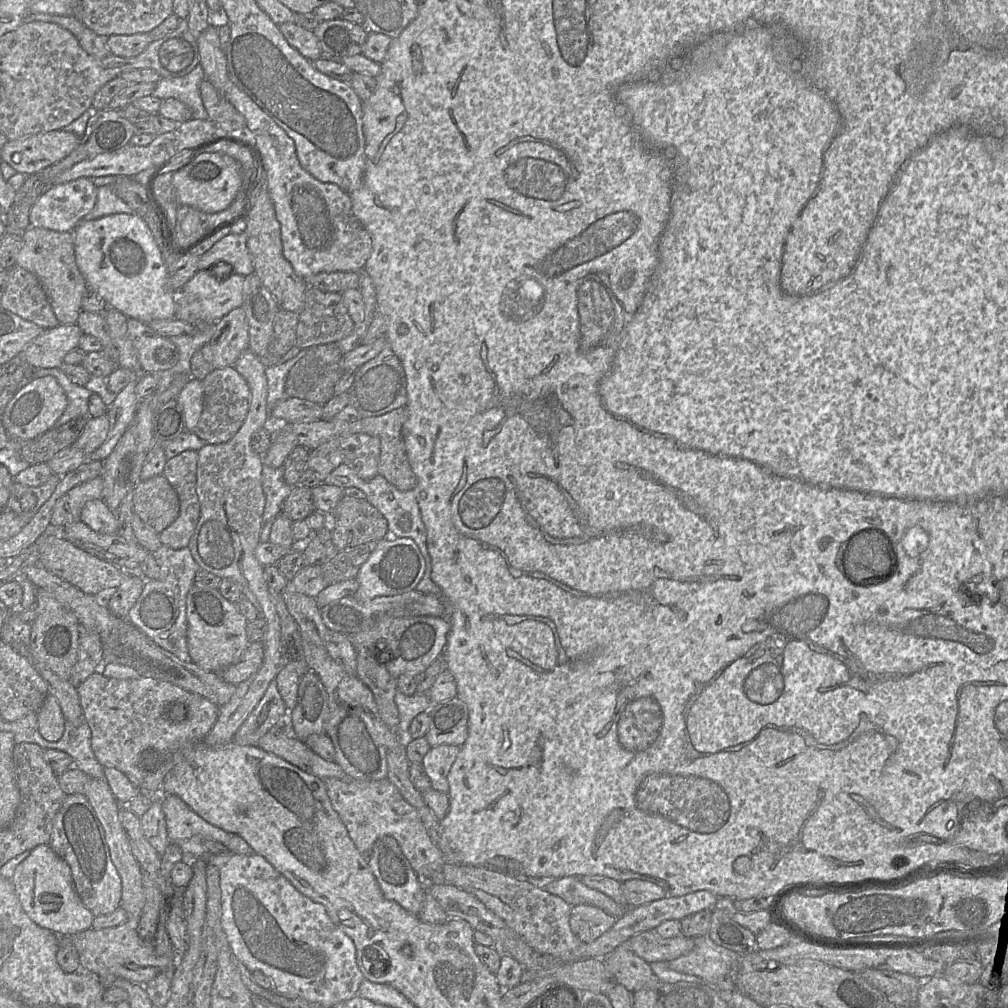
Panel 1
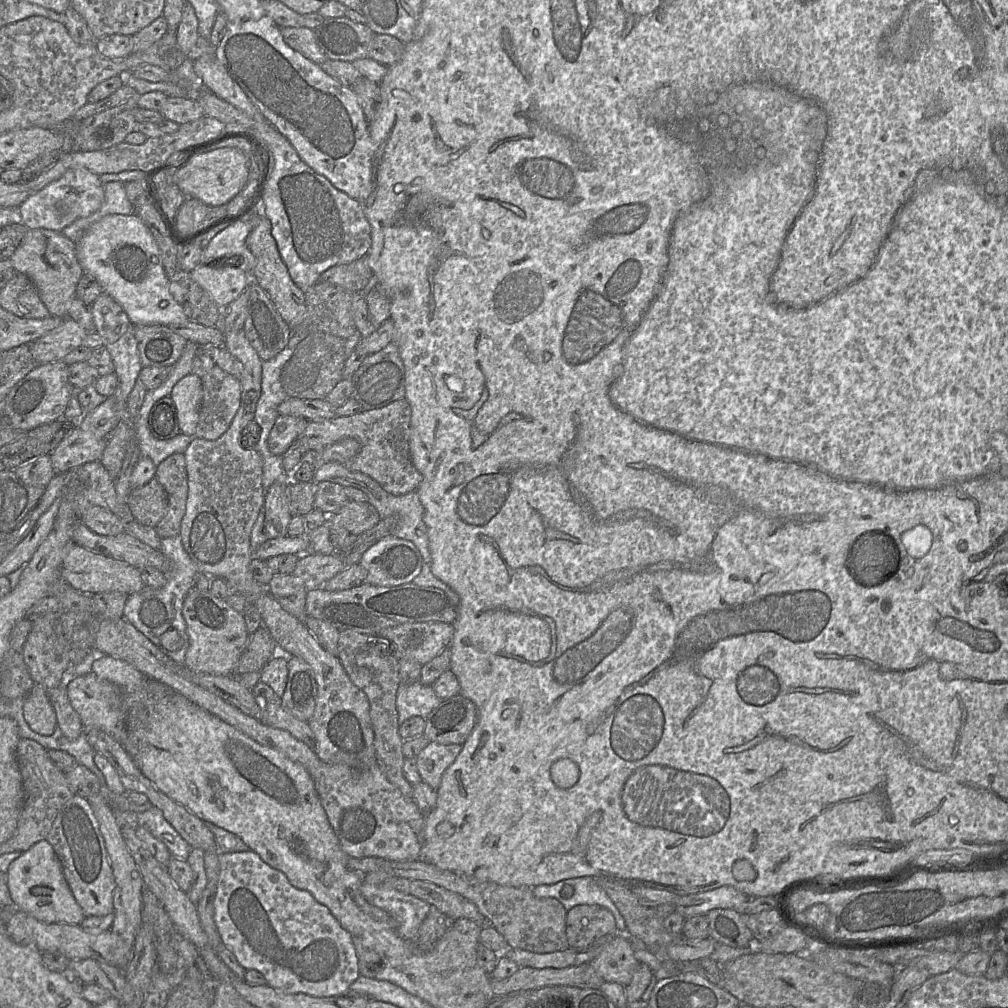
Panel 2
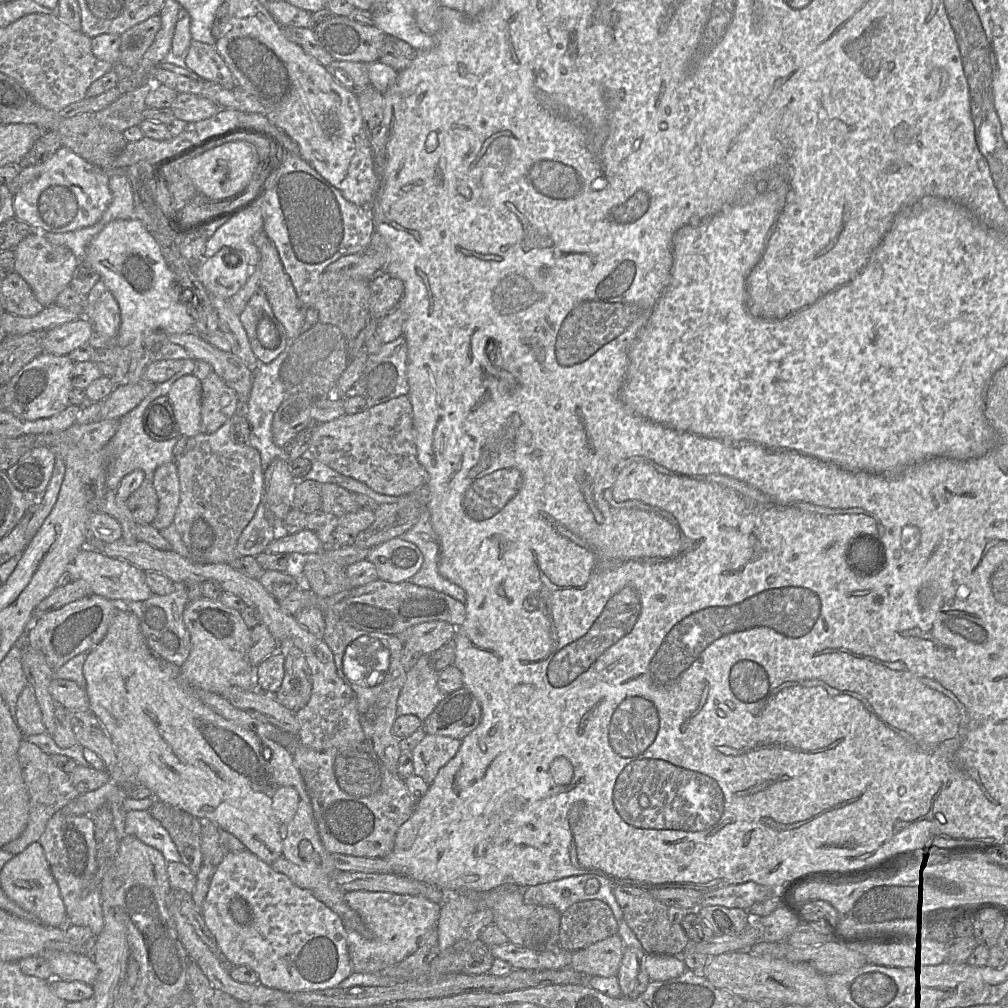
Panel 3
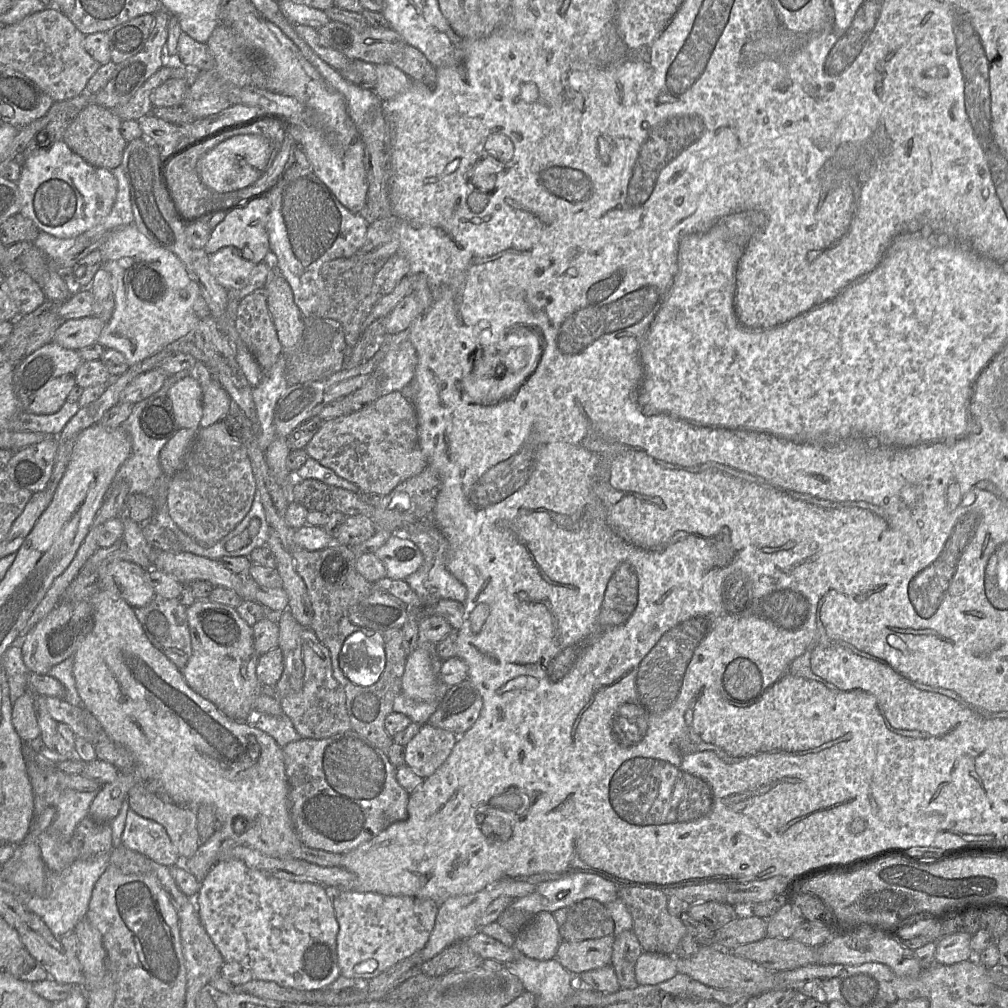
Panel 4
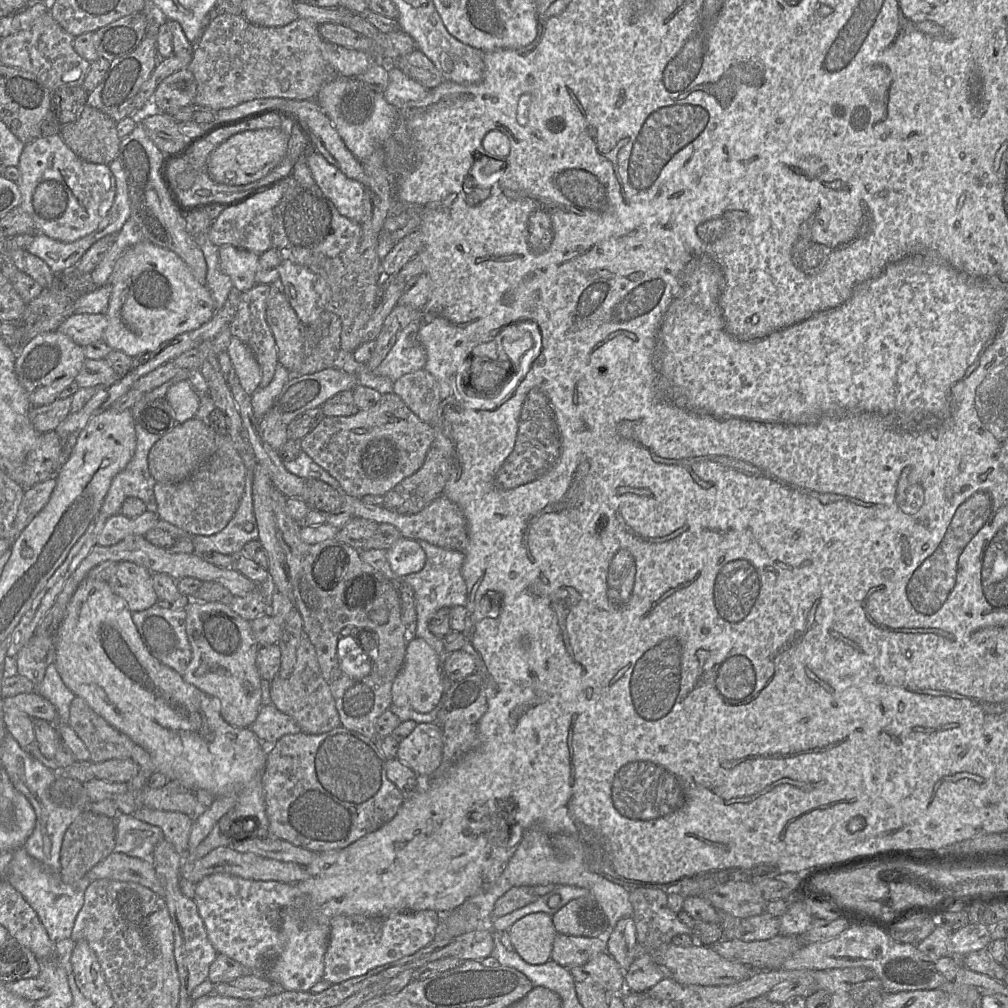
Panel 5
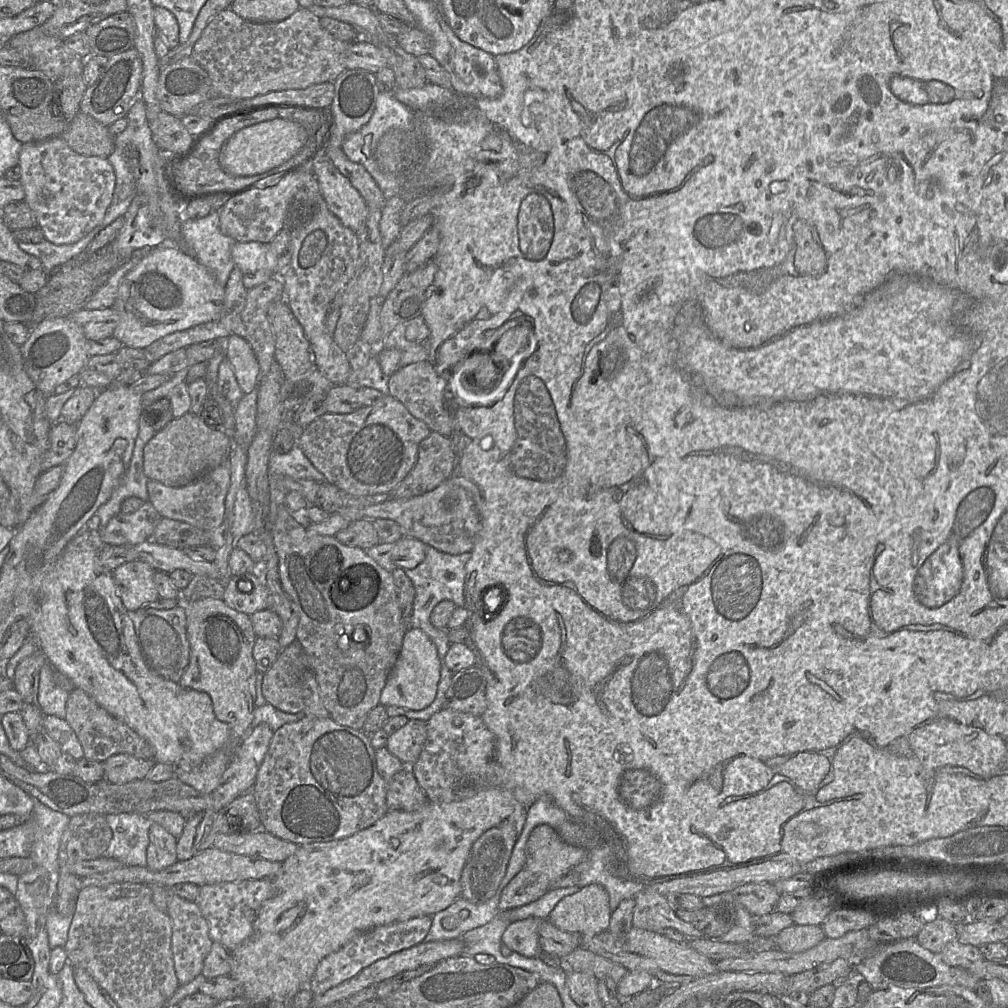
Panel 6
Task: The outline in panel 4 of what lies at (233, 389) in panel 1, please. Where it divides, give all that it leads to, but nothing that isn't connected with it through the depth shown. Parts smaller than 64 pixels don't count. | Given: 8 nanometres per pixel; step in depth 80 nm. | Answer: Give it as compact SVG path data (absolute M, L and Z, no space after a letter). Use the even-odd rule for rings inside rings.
M216 378L202 387L202 416L200 428L222 421L229 415L231 398Z

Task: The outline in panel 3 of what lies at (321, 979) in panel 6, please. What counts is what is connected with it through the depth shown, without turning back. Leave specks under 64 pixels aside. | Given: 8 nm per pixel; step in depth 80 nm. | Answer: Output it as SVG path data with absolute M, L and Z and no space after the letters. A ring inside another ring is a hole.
M364 890L346 891L344 899L355 910L365 924L373 931L372 940L364 939L354 931L347 931L347 946L352 962L353 971L356 973L379 974L385 968L398 964L408 955L413 953L420 939L433 927L436 926L440 905L422 896L395 894L391 892L370 892Z

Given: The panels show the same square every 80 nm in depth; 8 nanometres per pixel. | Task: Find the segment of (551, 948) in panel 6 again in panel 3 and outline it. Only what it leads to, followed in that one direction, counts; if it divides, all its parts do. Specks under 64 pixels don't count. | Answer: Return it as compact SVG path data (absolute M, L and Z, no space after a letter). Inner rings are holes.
M617 934L573 952L571 969L587 976L616 976L625 951L625 944Z

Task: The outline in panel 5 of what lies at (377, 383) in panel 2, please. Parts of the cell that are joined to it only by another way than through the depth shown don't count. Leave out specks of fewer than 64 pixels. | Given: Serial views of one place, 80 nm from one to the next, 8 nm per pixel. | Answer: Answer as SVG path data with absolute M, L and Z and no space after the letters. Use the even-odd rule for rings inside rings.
M412 321L401 329L394 345L373 373L394 382L405 374L422 369L426 363L426 352L418 340L418 330L419 321Z

